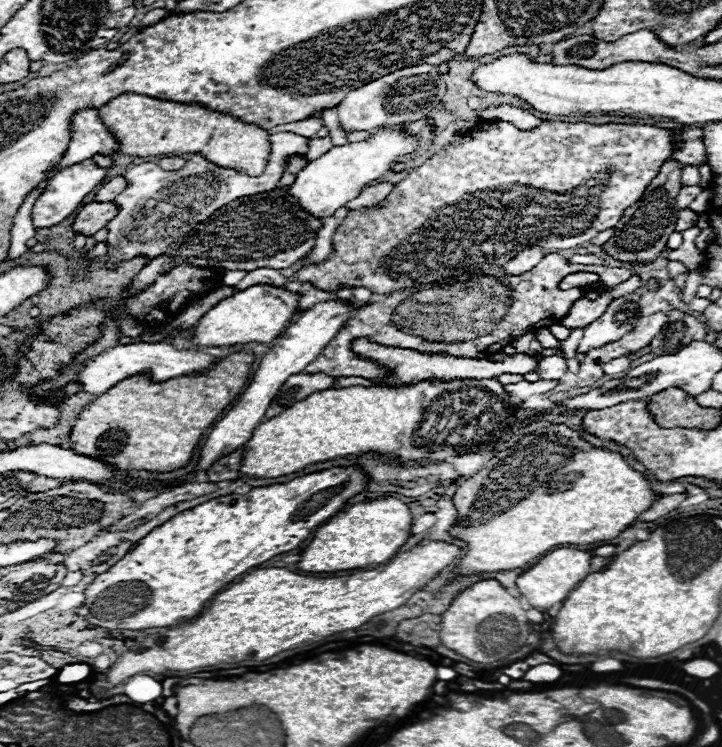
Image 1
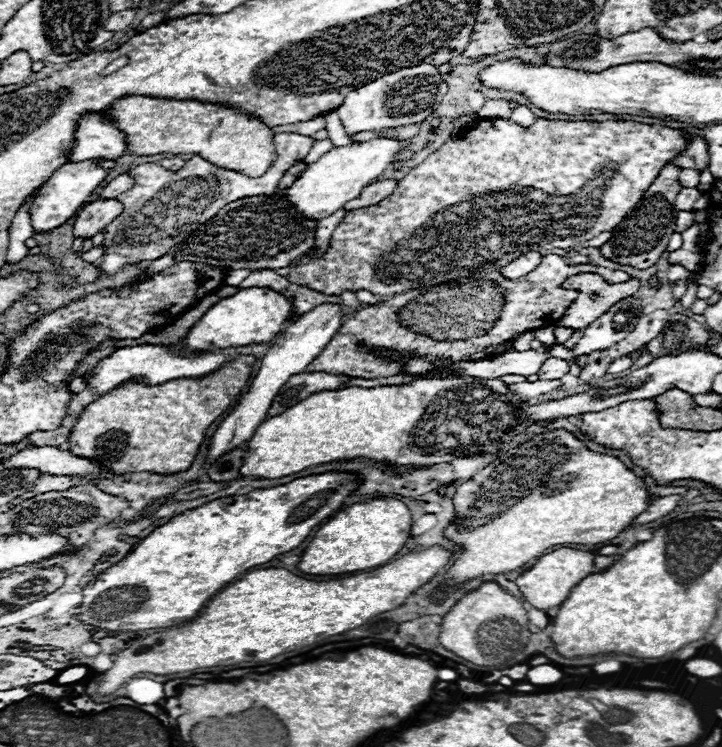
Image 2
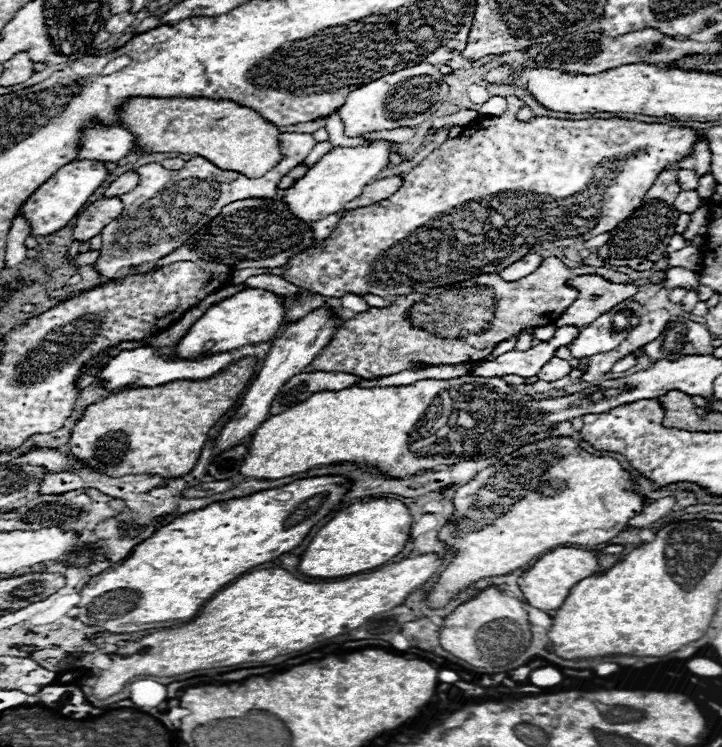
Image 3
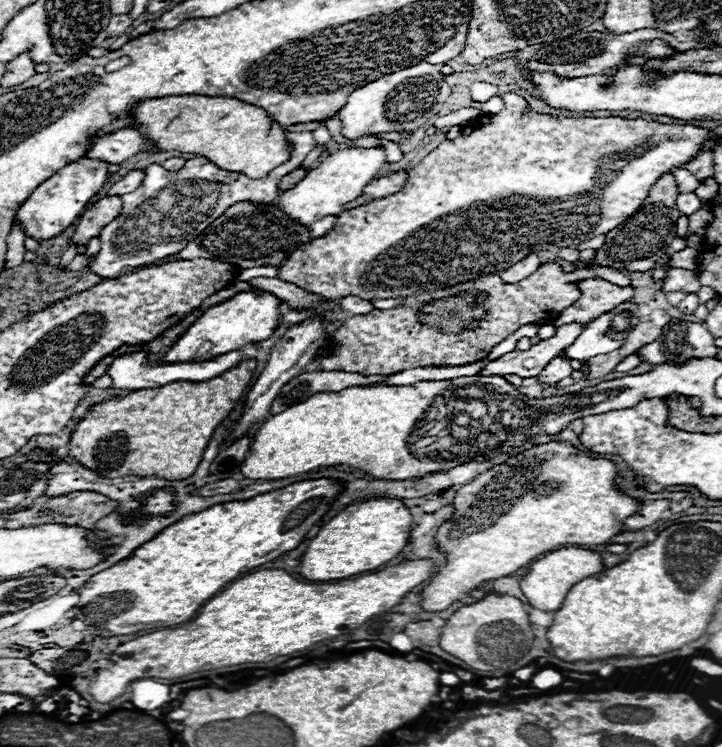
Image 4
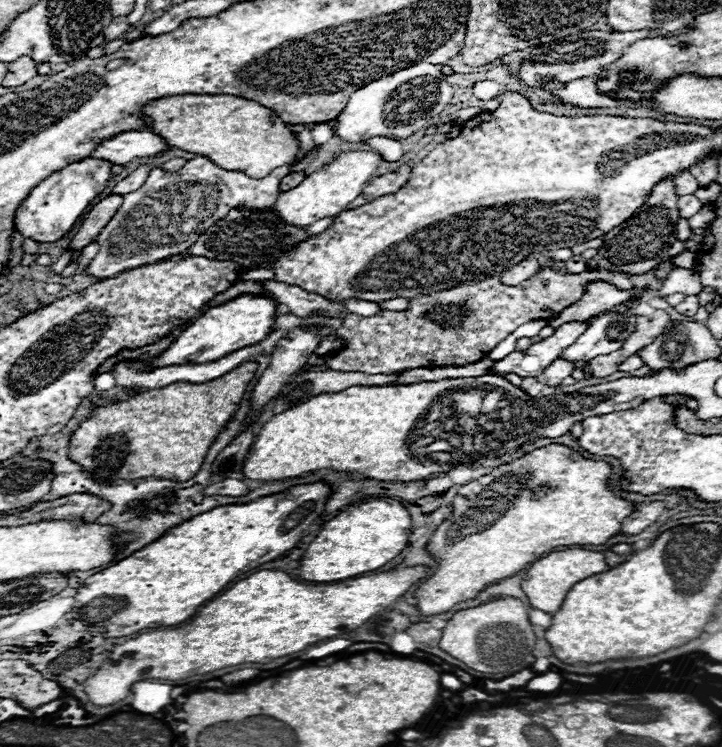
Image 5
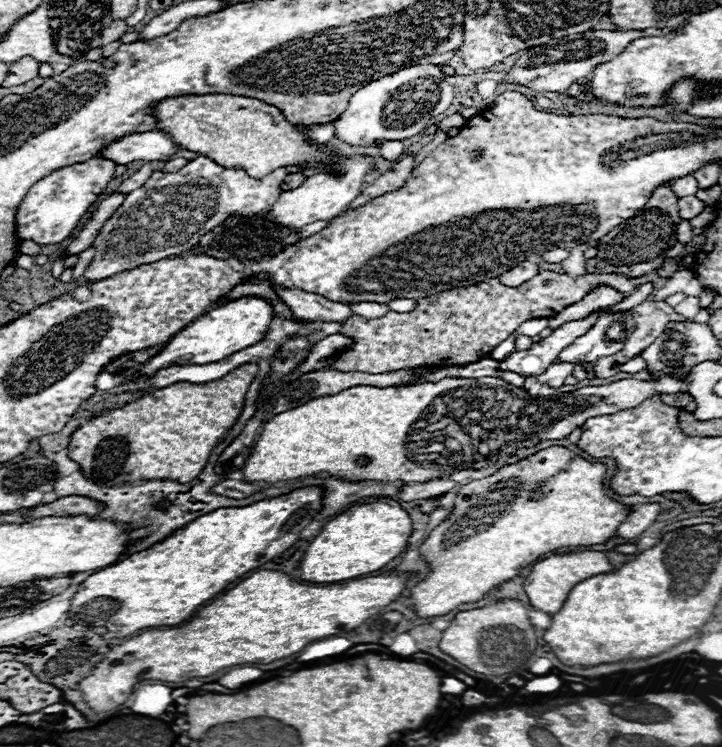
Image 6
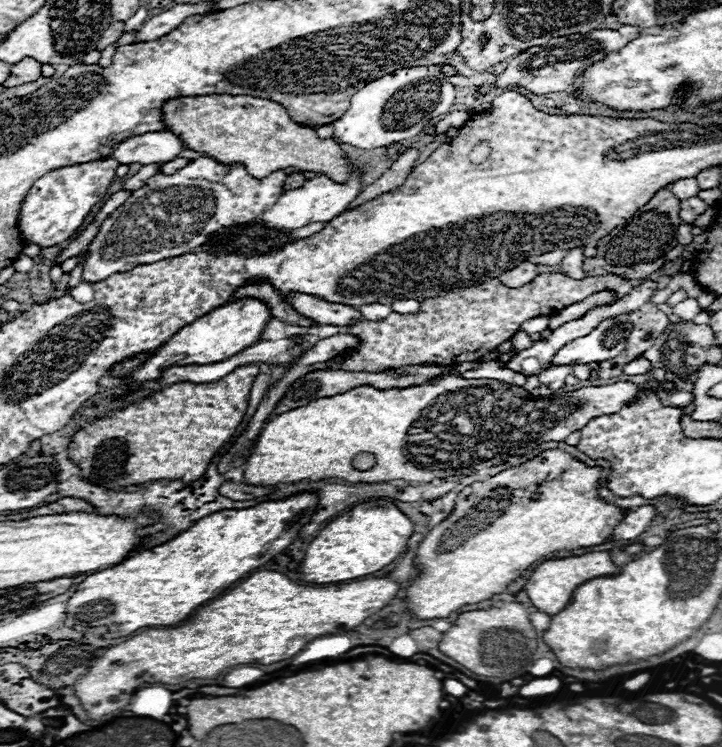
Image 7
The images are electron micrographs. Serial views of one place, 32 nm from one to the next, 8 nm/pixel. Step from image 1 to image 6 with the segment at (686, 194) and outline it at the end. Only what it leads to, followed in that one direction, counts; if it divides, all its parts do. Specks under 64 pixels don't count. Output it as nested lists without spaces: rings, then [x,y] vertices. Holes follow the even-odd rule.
[[[696,196],[680,198],[678,200],[678,206],[680,206],[680,218],[682,220],[690,220],[690,218],[694,218],[696,214],[700,214],[704,210],[704,202],[698,200]]]

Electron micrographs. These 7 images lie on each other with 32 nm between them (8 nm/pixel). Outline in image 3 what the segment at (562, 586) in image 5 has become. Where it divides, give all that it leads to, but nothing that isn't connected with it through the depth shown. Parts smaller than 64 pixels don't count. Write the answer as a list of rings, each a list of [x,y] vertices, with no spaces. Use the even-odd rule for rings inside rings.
[[[558,548],[538,558],[538,562],[518,578],[518,586],[530,606],[548,612],[548,610],[558,610],[564,598],[568,596],[570,588],[596,572],[598,572],[598,562],[594,552],[586,552],[578,548]]]

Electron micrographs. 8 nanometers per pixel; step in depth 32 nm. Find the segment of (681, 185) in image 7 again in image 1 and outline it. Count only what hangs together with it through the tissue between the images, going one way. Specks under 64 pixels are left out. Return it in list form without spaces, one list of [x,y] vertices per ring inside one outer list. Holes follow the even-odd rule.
[[[684,166],[682,168],[682,184],[684,186],[694,186],[700,182],[700,170],[696,166]]]

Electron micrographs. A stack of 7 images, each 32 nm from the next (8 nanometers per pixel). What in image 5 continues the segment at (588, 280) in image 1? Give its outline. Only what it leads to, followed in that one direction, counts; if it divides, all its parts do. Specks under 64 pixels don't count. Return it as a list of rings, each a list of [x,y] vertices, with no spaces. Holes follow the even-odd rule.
[[[588,282],[584,298],[580,298],[579,304],[573,304],[557,314],[554,320],[550,320],[550,326],[558,328],[566,322],[588,322],[588,318],[596,318],[628,298],[632,298],[632,290],[622,292],[608,282]]]

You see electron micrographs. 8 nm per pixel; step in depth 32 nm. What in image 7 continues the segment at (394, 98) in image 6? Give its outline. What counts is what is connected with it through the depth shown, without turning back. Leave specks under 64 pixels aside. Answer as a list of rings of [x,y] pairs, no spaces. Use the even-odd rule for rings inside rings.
[[[438,64],[402,68],[360,88],[352,96],[350,108],[334,122],[334,136],[358,148],[380,148],[390,142],[402,142],[420,134],[434,116],[446,114],[454,98],[454,86],[446,82]]]

